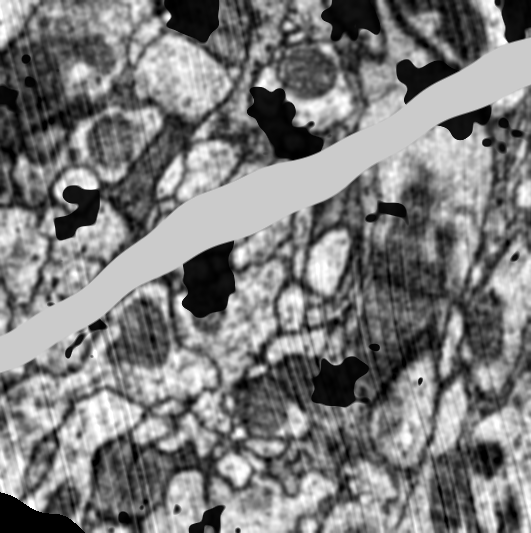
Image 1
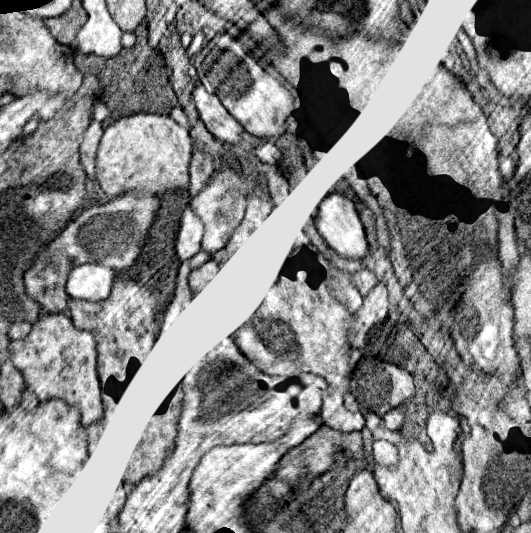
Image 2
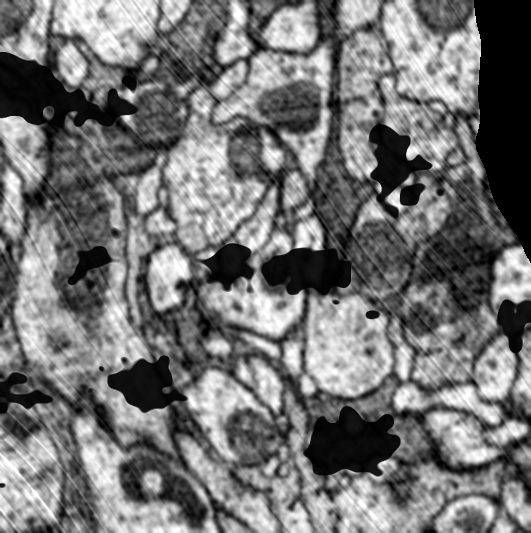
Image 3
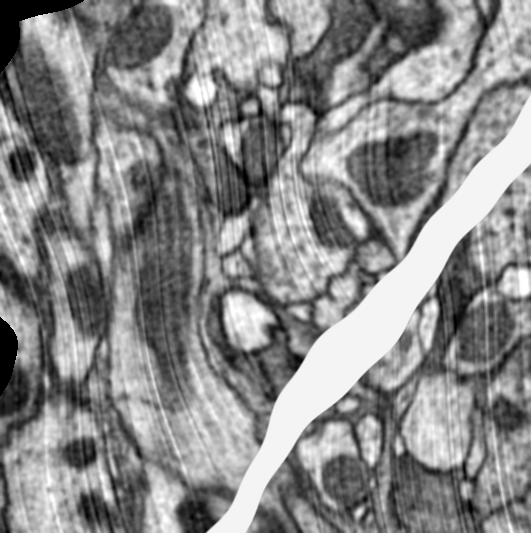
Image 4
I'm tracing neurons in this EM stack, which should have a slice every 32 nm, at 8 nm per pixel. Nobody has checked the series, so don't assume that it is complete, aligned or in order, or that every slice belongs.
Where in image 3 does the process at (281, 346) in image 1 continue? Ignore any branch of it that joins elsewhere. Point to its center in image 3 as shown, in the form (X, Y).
(147, 200)

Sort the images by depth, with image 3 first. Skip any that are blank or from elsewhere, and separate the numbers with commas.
3, 4, 2, 1

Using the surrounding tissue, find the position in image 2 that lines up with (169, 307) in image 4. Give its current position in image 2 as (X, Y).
(424, 225)

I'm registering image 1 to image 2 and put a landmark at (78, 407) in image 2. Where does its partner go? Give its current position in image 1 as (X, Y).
(13, 291)

